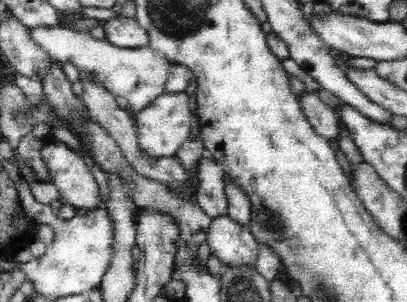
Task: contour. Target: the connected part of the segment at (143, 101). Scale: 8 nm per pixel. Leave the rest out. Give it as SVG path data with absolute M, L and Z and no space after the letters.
M60 25L32 29L33 41L47 52L52 62L72 62L80 72L96 73L103 88L115 97L128 100L128 110L136 114L149 106L165 91L171 65L160 51L146 45L142 48L118 48L105 39L94 39L89 32L80 32Z

